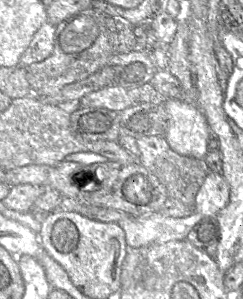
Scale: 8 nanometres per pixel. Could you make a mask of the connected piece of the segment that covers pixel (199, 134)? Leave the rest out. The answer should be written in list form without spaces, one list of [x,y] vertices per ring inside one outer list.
[[[167,99],[164,107],[169,116],[165,138],[170,147],[181,155],[203,160],[212,132],[201,109],[183,99]]]

